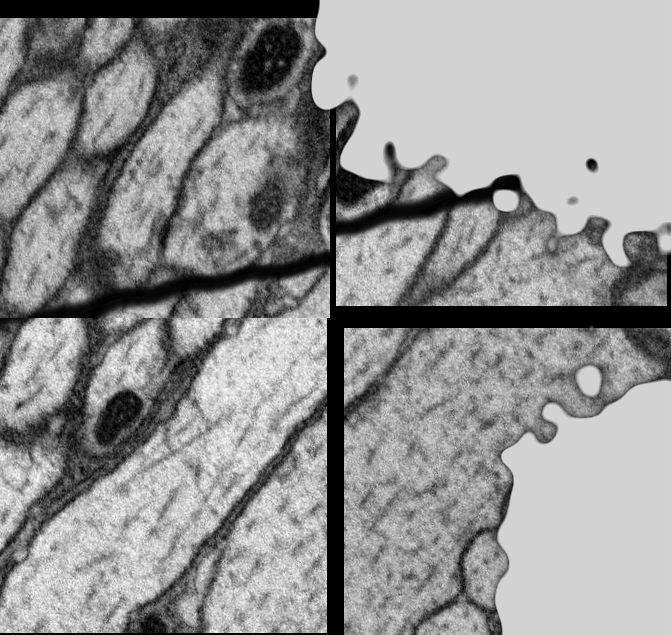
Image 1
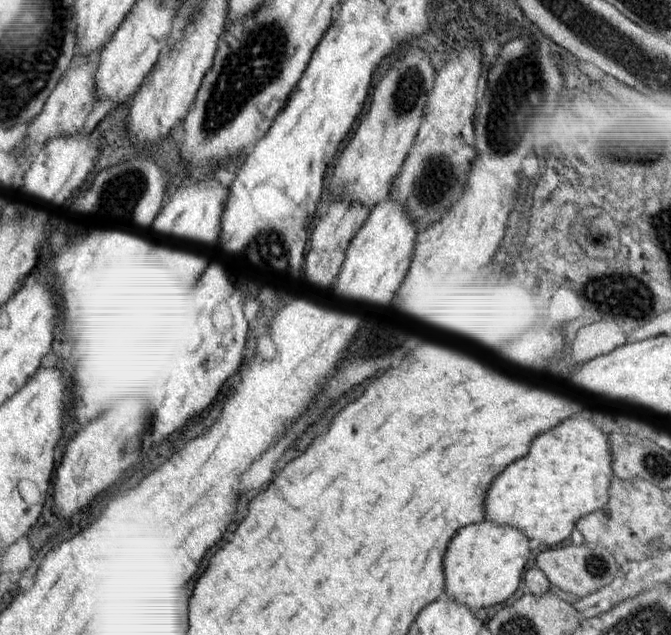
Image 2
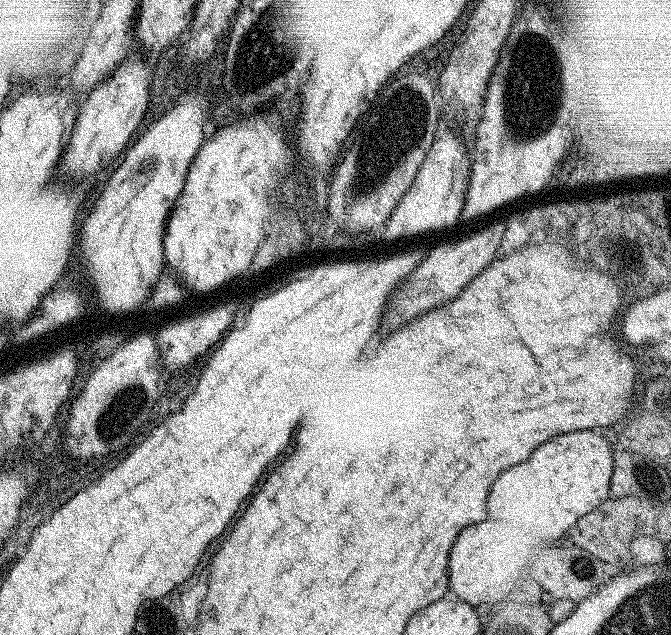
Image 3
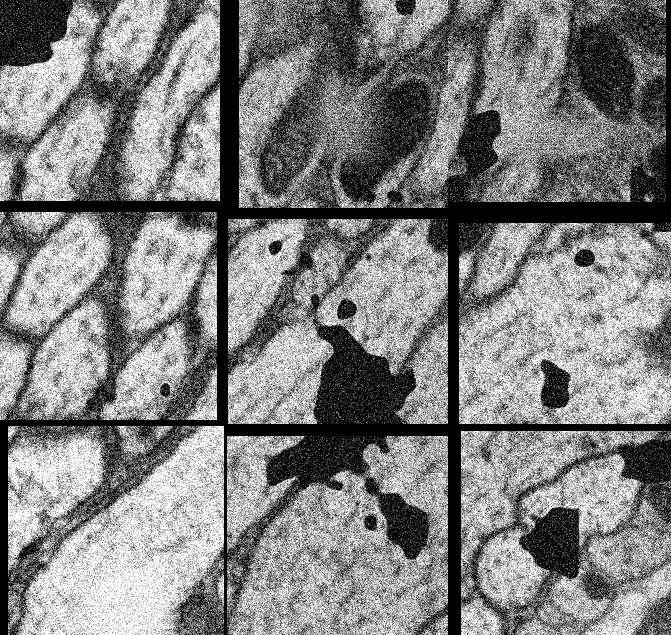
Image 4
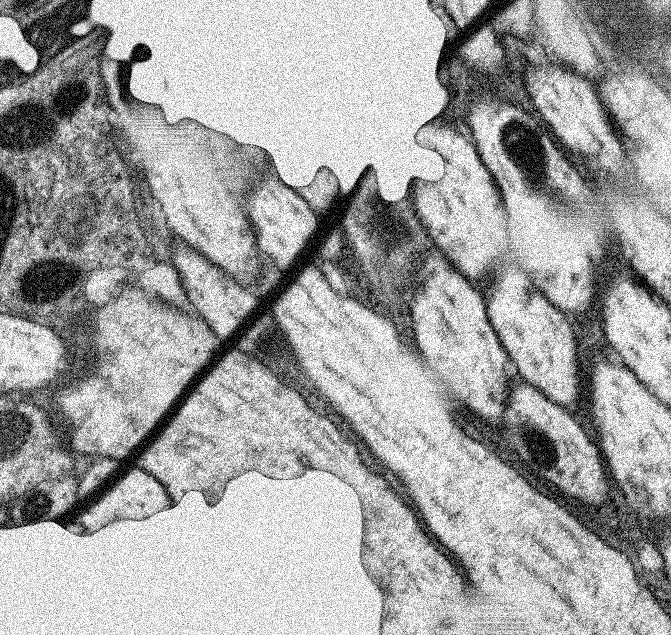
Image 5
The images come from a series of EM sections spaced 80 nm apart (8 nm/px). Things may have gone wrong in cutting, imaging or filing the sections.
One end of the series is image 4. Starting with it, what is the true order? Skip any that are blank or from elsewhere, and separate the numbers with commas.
4, 1, 3, 5, 2

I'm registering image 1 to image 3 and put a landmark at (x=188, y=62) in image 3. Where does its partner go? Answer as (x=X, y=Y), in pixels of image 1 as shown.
(x=181, y=75)

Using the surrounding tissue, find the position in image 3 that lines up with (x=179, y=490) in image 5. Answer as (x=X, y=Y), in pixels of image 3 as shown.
(x=474, y=488)

